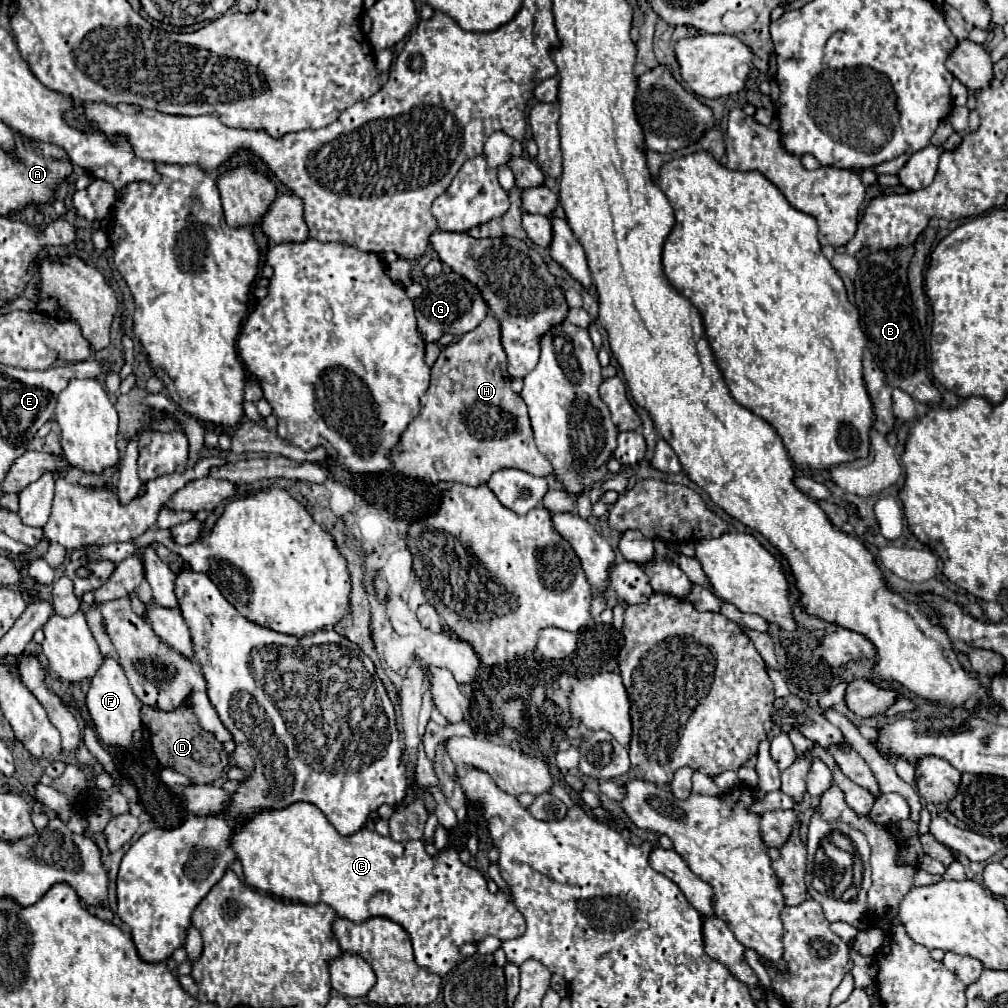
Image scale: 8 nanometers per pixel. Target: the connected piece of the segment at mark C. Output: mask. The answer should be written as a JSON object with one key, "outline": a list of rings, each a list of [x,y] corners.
{"outline":[[[292,804],[282,812],[260,812],[234,834],[234,852],[240,856],[246,884],[260,892],[308,906],[318,902],[328,904],[340,918],[354,924],[362,924],[376,916],[400,924],[412,940],[416,964],[426,968],[430,974],[446,976],[456,966],[460,946],[464,944],[480,944],[486,936],[512,940],[526,932],[526,920],[514,904],[512,890],[498,890],[496,894],[488,892],[486,878],[480,870],[464,864],[456,848],[446,846],[444,850],[438,850],[438,854],[430,856],[422,840],[394,842],[390,836],[380,836],[366,828],[354,836],[340,836],[326,816],[314,808],[314,804]]]}

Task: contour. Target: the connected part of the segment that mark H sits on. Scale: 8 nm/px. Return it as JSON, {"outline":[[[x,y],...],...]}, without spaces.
{"outline":[[[488,314],[478,328],[464,334],[458,342],[442,350],[442,354],[432,366],[430,388],[420,400],[420,414],[406,426],[398,444],[390,450],[388,458],[392,460],[392,468],[400,474],[410,478],[422,478],[432,484],[460,482],[466,486],[482,486],[490,480],[496,470],[502,468],[518,468],[534,476],[552,474],[550,462],[538,452],[534,444],[528,408],[524,400],[510,388],[510,376],[506,372],[506,354],[500,344],[498,320]]]}

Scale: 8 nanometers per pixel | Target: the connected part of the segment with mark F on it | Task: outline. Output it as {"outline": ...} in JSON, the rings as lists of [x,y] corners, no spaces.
{"outline":[[[106,658],[102,668],[90,680],[90,690],[88,690],[88,696],[86,696],[86,704],[88,704],[88,712],[94,720],[94,726],[96,726],[96,734],[98,734],[98,738],[104,746],[130,748],[134,744],[132,736],[142,726],[140,710],[142,710],[144,704],[132,692],[130,684],[126,680],[126,674],[124,674],[122,666],[116,660]]]}

